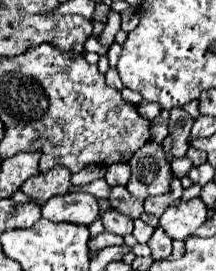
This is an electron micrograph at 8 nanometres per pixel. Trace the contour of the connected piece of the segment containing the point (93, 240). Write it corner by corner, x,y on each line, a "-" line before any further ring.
101,232
101,234
89,238
89,248
93,252
97,252
97,250
101,250
105,246
121,246
121,244
123,244
123,238
117,236
117,234
109,234
109,232

